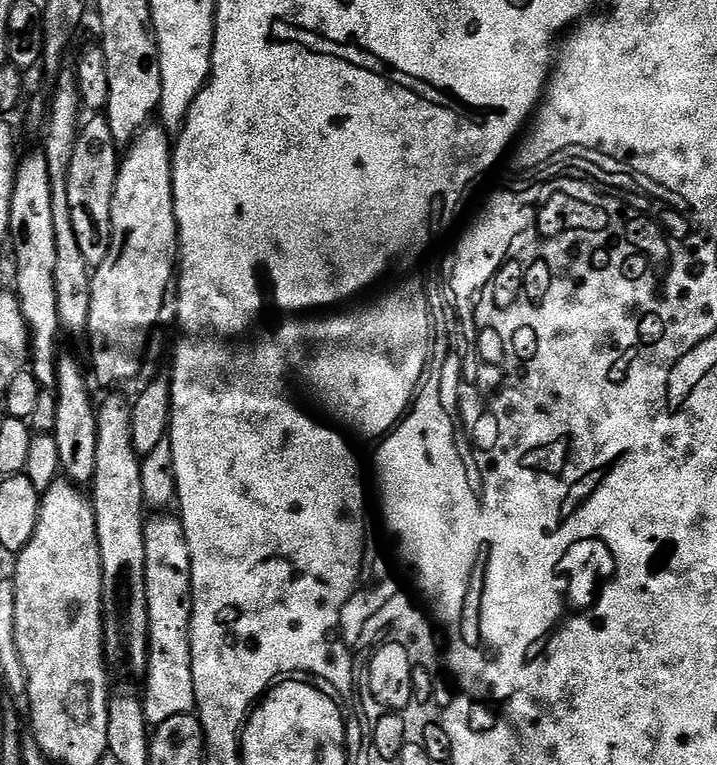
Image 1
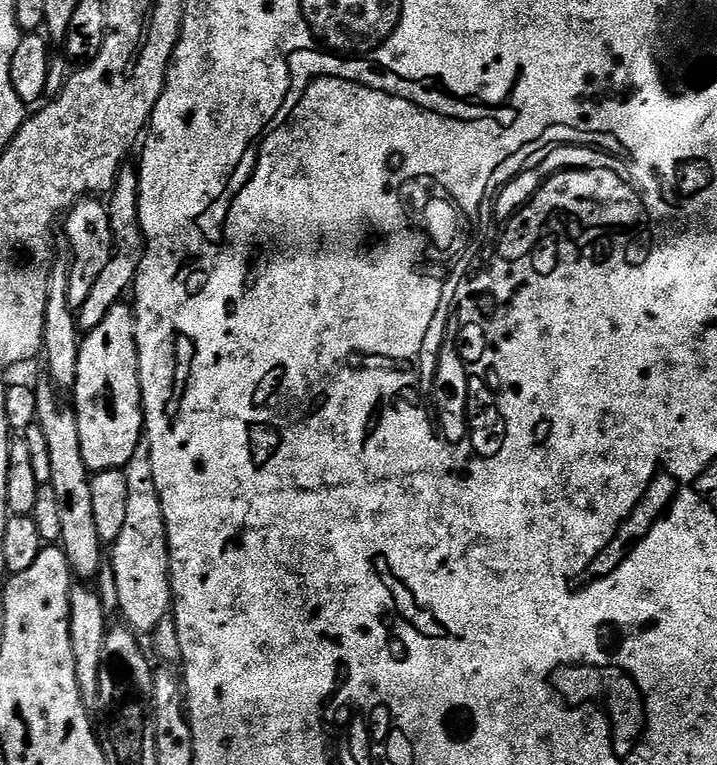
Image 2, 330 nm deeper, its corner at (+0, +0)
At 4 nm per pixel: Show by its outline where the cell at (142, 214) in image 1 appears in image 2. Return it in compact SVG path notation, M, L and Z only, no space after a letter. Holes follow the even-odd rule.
M124 302L116 304L111 314L92 328L80 342L74 411L78 422L78 442L82 442L82 458L92 474L127 468L130 458L134 458L134 450L138 450L145 435L144 399L140 393L140 355L136 345L136 313L126 305Z

